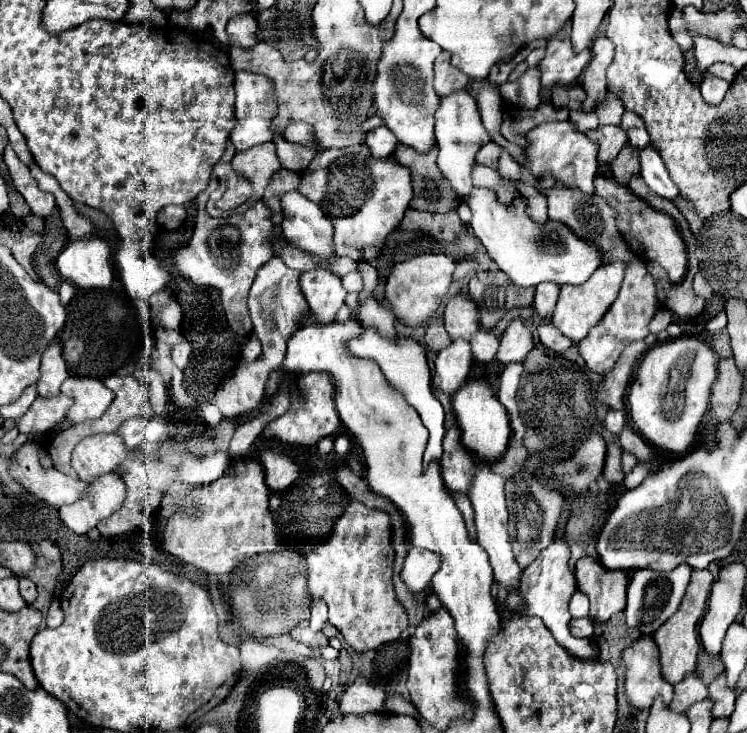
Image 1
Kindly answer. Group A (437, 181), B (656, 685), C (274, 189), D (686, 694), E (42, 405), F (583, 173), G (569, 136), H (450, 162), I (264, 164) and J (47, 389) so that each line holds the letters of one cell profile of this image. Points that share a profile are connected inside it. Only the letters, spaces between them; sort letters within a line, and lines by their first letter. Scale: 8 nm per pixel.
A
B
C
D
E
F G
H
I
J

